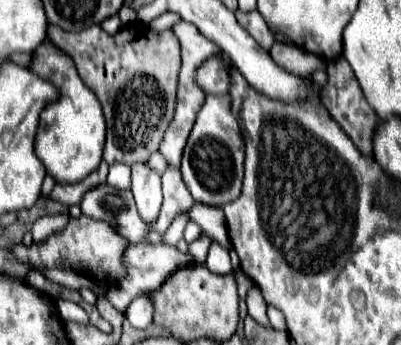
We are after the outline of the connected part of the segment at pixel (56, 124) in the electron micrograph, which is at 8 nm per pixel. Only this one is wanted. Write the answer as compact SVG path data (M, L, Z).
M48 39L34 51L30 69L60 91L60 99L46 107L40 115L36 155L44 161L46 171L56 179L56 183L80 181L96 171L102 161L106 123L100 101L92 91L88 91L88 87L84 87L82 79L76 75L76 67L72 67L72 59L68 59L68 55L60 55L60 51L52 51L52 43L48 43Z

